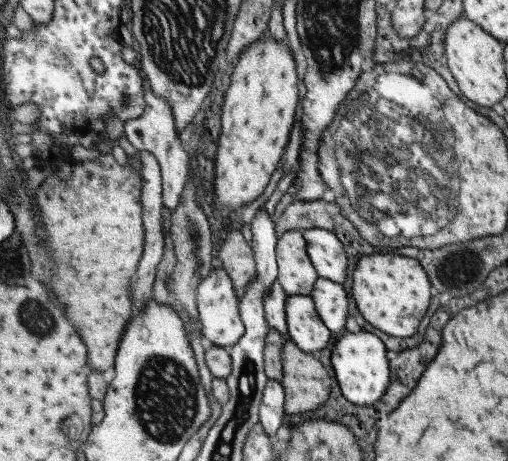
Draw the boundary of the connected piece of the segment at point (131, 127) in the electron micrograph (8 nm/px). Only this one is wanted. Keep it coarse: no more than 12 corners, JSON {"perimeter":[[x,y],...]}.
{"perimeter":[[145,92],[141,116],[124,123],[139,152],[158,160],[162,203],[179,205],[189,178],[167,99]]}

